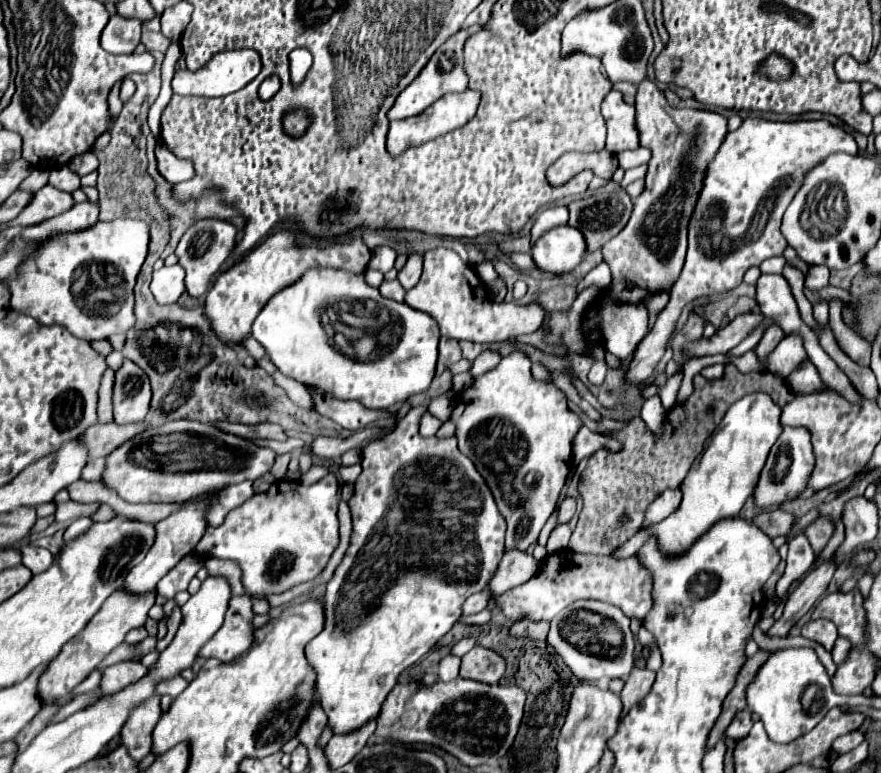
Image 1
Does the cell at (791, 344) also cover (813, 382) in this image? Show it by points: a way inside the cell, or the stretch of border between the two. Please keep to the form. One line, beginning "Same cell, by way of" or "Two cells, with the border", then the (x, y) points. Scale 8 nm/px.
Two cells, with the border (786, 380), (798, 368), (798, 365), (801, 365), (802, 361), (804, 361), (804, 359), (807, 358)

